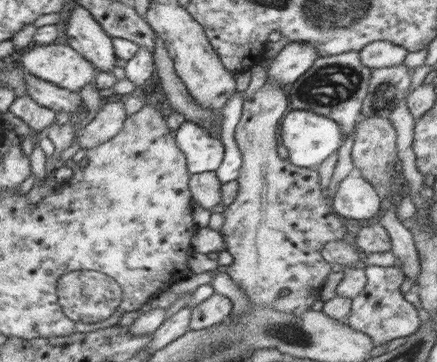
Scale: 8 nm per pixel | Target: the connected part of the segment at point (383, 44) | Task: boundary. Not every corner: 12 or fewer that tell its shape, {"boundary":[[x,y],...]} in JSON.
{"boundary":[[377,40],[358,51],[371,69],[398,66],[408,51]]}

